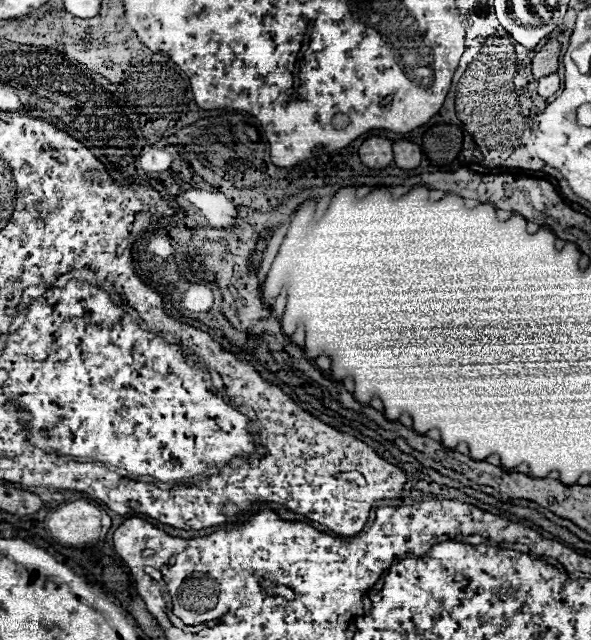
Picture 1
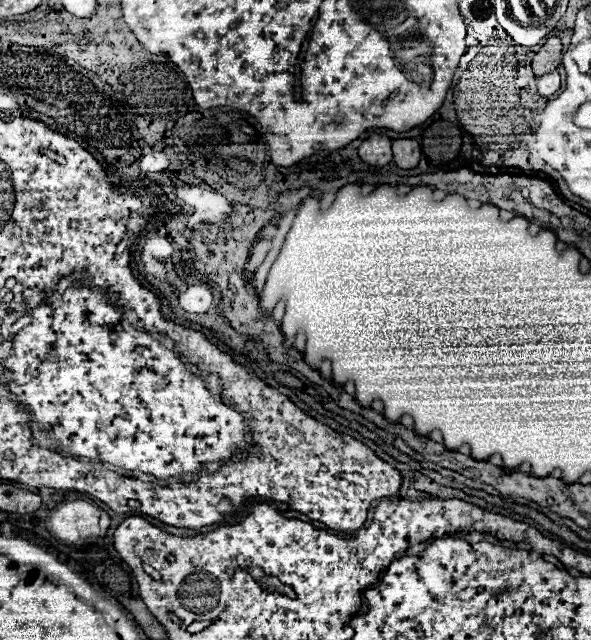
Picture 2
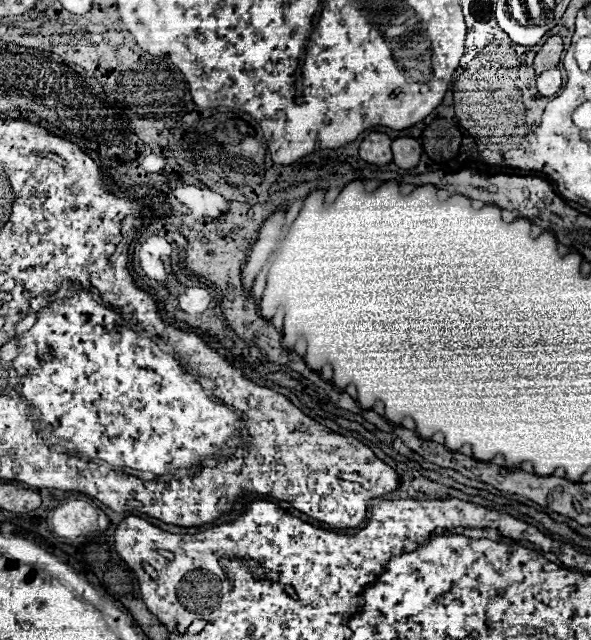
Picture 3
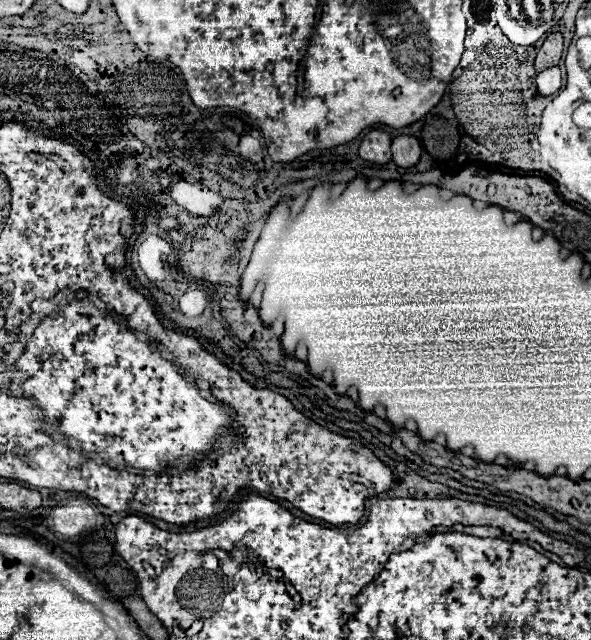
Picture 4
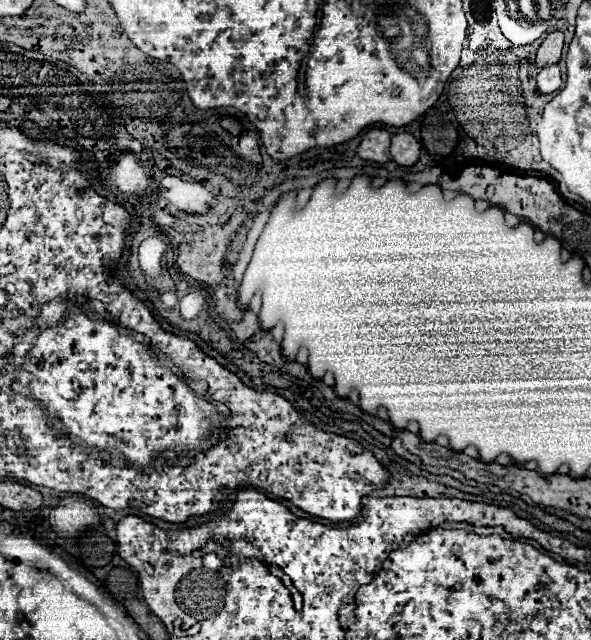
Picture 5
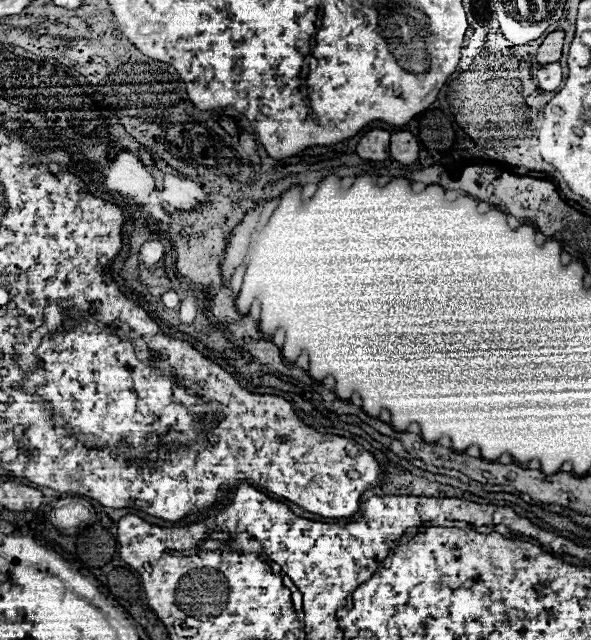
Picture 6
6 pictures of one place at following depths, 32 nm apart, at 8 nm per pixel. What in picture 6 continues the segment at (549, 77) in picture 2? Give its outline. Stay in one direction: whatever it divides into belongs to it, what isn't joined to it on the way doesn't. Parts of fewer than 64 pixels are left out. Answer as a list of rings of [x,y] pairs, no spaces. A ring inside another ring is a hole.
[[[552,62],[538,70],[538,86],[542,92],[552,92],[562,82],[562,68],[560,62]]]

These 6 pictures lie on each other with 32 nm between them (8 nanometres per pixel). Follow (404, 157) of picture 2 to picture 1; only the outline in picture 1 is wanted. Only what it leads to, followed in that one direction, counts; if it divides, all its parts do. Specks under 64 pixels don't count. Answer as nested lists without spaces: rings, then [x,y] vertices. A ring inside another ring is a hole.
[[[402,140],[402,142],[394,142],[394,162],[398,168],[402,170],[412,170],[420,164],[422,160],[422,152],[418,148],[418,144]]]

